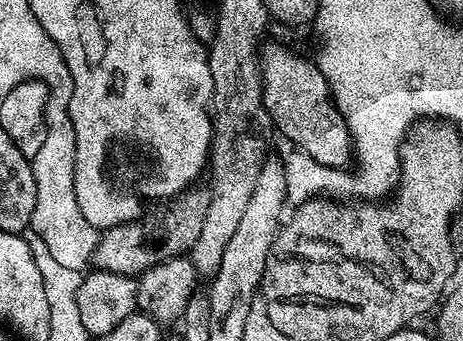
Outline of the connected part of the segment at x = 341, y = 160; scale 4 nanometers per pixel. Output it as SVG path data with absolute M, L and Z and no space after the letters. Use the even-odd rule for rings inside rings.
M268 40L259 54L259 73L263 77L263 102L265 111L269 111L271 124L287 141L292 141L301 152L316 165L327 165L331 169L343 169L353 161L351 132L347 130L341 111L335 106L331 97L329 83L325 83L325 75L321 75L318 64L314 60L306 61L299 53L294 53L287 45L278 45Z

